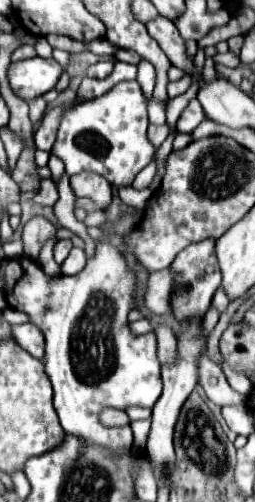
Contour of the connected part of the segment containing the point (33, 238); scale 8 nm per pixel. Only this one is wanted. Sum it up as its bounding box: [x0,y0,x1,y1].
[22,217,56,261]

